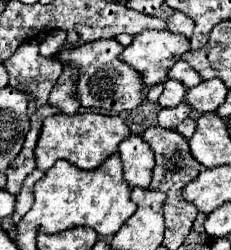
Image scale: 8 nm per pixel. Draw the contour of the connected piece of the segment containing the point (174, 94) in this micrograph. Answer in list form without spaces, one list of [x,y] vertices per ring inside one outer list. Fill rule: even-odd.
[[[166,80],[164,82],[164,92],[162,92],[158,104],[162,108],[172,108],[172,106],[180,104],[184,100],[184,96],[186,96],[186,88],[178,80]]]

